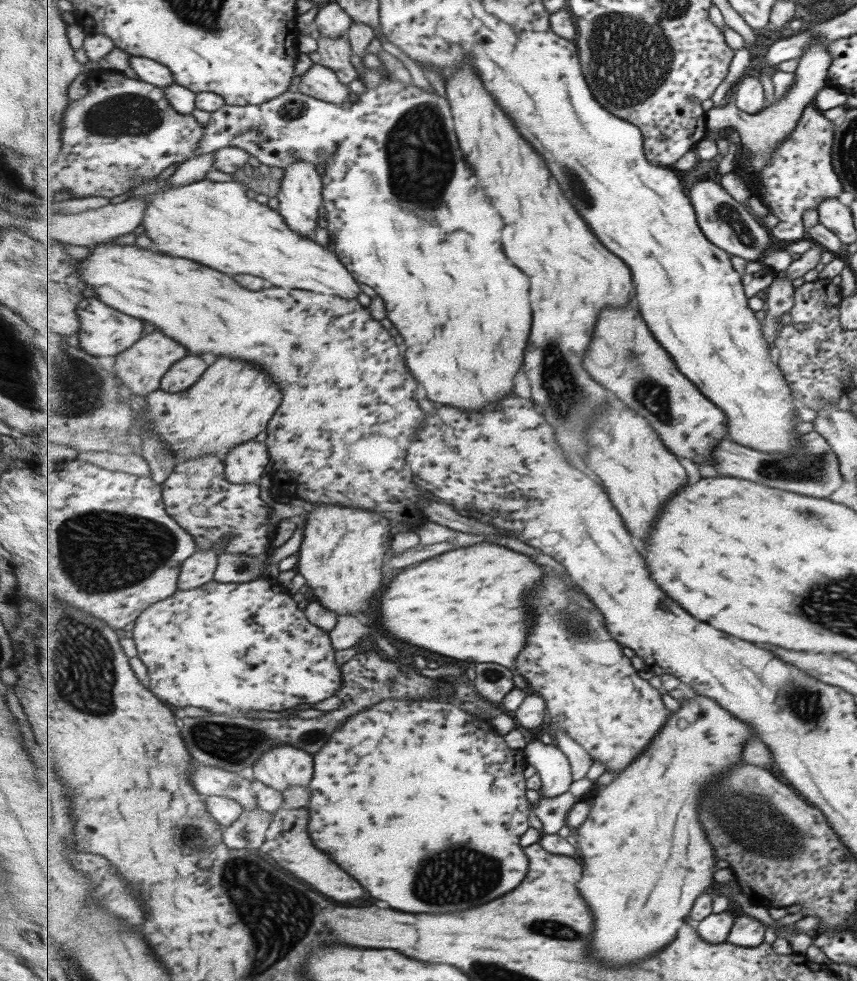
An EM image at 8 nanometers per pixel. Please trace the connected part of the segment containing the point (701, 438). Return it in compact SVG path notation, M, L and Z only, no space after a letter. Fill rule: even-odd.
M631 304L623 310L605 310L601 314L601 324L597 324L597 338L591 341L593 352L589 352L589 360L585 360L585 368L589 368L593 380L605 384L605 388L613 394L614 400L631 408L644 416L657 432L661 432L661 440L665 446L683 458L689 458L695 464L713 464L713 452L723 438L727 438L729 424L725 428L725 412L715 406L701 390L689 380L685 373L673 362L673 358L664 346L657 342L651 334L649 326L641 316L642 312L635 310Z

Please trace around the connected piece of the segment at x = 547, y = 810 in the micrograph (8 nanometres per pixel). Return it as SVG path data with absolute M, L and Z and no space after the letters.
M569 791L557 798L540 796L540 802L535 808L534 814L543 822L544 834L557 834L563 826L567 827L568 814L578 802L578 798L575 798Z

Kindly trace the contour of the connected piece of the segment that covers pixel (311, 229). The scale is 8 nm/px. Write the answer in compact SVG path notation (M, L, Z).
M298 160L285 170L286 175L277 196L280 200L278 211L285 217L289 228L303 236L313 238L319 226L319 212L324 207L324 181L317 172L316 165L306 160Z

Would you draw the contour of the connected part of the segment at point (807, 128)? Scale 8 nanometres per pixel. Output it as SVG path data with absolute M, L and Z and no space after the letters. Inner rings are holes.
M813 102L807 103L795 130L770 154L768 165L756 178L759 197L780 220L775 228L770 229L779 240L790 243L803 240L805 210L816 209L822 200L837 198L841 194L841 183L831 166L831 138L834 138L835 130L836 124L821 116Z

